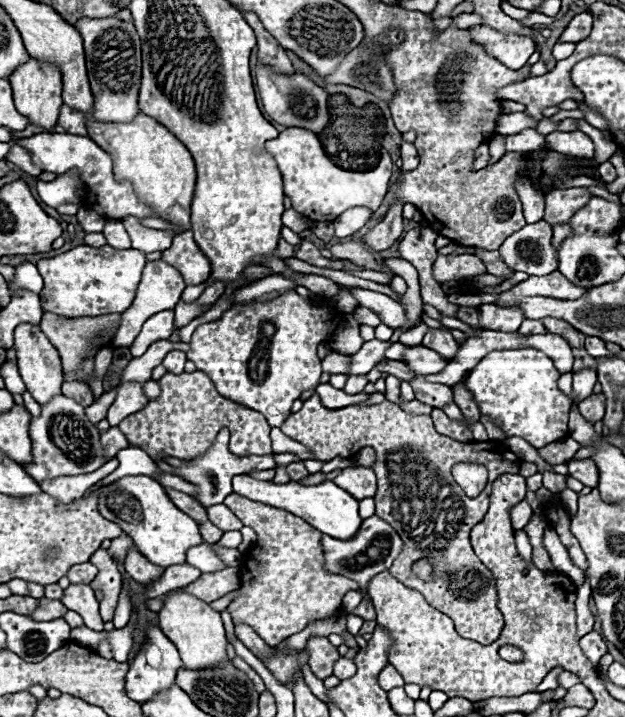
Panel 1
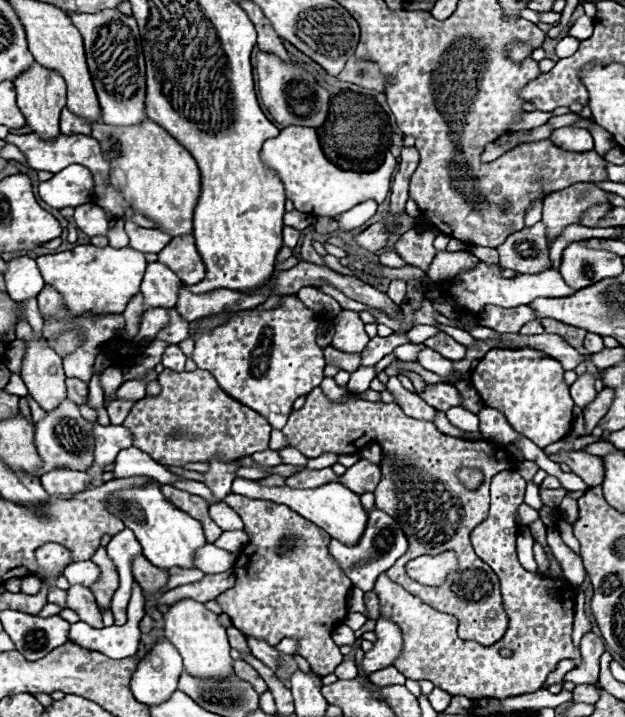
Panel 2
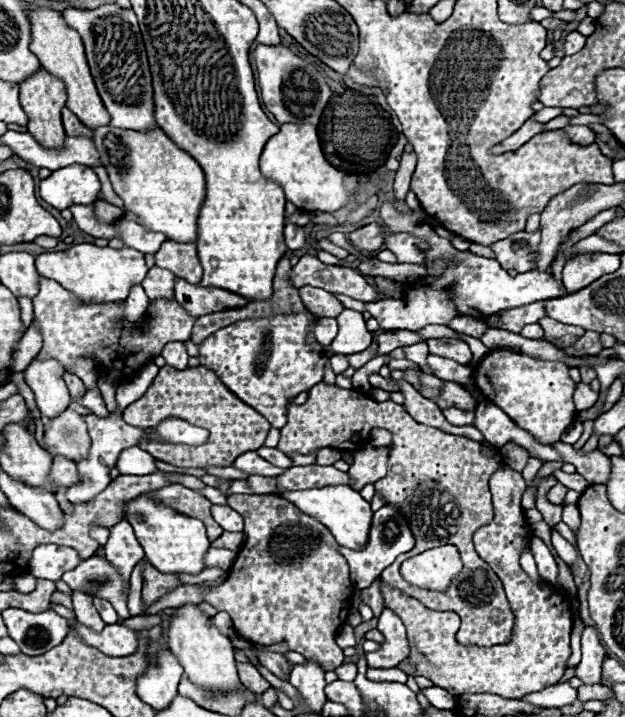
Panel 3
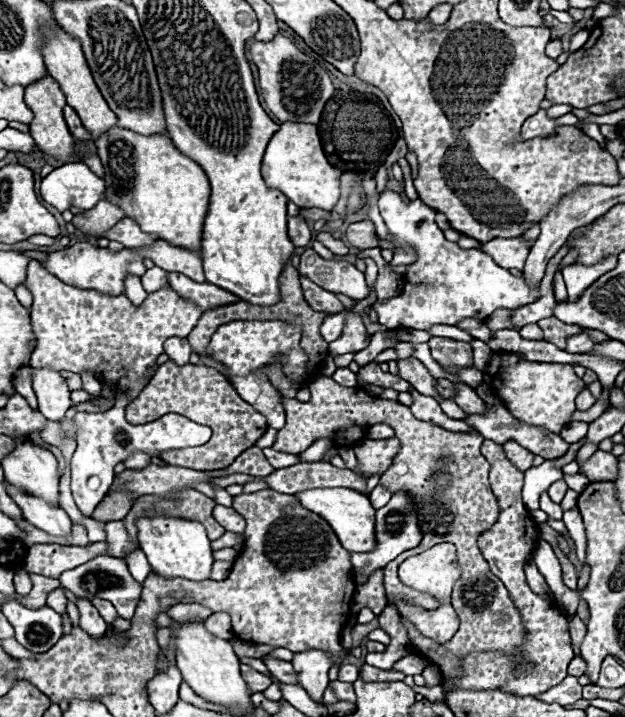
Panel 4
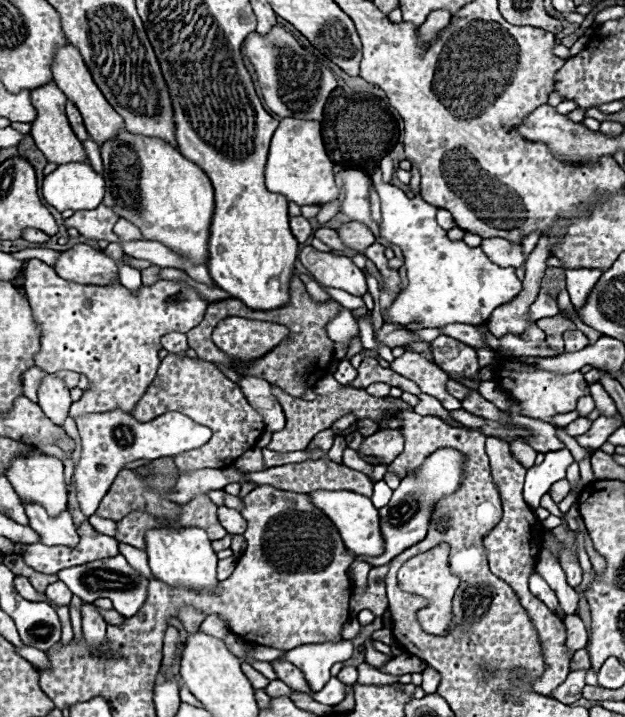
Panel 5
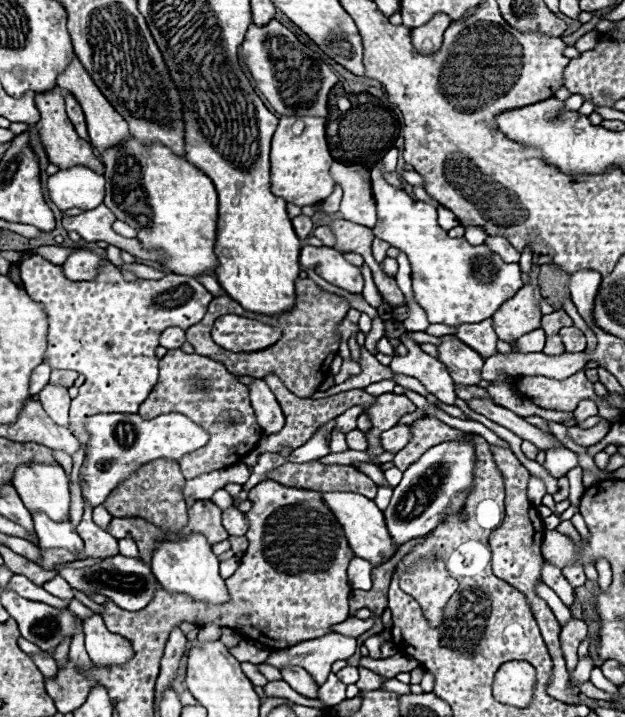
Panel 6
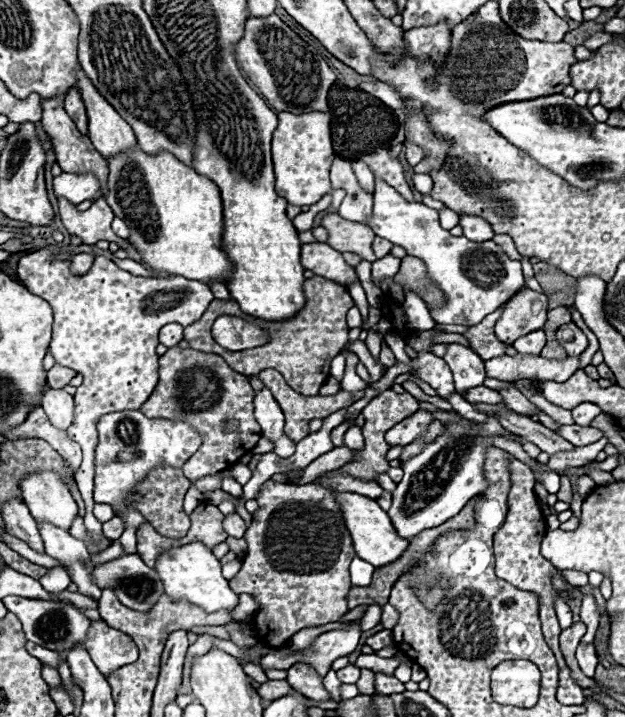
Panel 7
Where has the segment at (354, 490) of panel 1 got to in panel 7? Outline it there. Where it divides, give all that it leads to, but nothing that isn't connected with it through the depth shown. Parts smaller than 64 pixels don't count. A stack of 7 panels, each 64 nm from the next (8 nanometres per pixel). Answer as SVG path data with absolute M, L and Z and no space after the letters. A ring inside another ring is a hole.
M418 410L416 414L412 414L410 418L402 420L400 424L396 424L394 428L390 428L386 432L386 442L388 446L406 446L410 442L414 442L418 436L422 436L422 432L428 428L428 424L432 422L432 414Z

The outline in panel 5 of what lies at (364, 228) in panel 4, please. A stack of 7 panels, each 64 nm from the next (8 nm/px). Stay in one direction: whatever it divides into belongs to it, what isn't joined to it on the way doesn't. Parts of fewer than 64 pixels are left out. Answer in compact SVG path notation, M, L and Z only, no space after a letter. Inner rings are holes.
M348 222L342 224L338 230L340 240L344 242L344 246L354 248L358 252L364 252L368 246L374 244L376 238L369 227L360 222Z

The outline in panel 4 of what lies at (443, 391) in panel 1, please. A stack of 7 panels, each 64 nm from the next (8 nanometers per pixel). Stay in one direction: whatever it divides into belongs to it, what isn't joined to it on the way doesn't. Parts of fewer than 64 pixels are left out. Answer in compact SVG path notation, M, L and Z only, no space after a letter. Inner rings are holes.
M454 384L454 396L450 398L454 404L458 404L466 414L482 414L486 412L486 404L478 398L478 394L468 388L466 384Z

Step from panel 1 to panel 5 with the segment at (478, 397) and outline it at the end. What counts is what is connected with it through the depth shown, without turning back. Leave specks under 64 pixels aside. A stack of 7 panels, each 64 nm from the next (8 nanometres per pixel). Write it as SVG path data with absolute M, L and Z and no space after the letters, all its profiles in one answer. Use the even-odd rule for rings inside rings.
M498 362L496 368L494 368L494 380L498 382L498 386L504 392L510 394L510 398L520 408L522 416L544 420L544 422L550 422L550 424L554 424L552 418L556 414L572 412L576 408L576 400L580 396L590 394L590 386L580 372L554 374L554 372L546 372L546 370L530 370L530 372L528 370L506 370L502 366L502 362Z

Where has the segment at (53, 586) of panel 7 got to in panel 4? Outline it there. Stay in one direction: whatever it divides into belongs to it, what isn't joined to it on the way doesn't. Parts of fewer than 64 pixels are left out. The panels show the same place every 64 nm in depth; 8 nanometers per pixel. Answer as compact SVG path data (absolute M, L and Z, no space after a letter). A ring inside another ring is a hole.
M56 588L54 592L48 594L48 606L52 610L56 610L58 614L64 614L66 612L66 596L64 596L62 588Z

